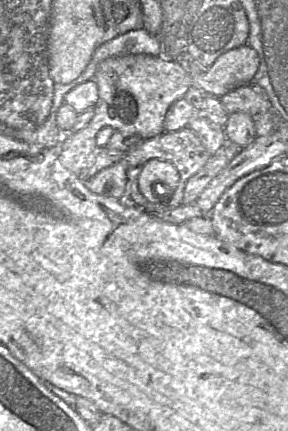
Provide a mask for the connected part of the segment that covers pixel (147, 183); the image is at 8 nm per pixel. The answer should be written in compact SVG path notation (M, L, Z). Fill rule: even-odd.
M152 159L140 173L139 187L149 202L158 204L170 200L179 181L179 172L172 163Z

